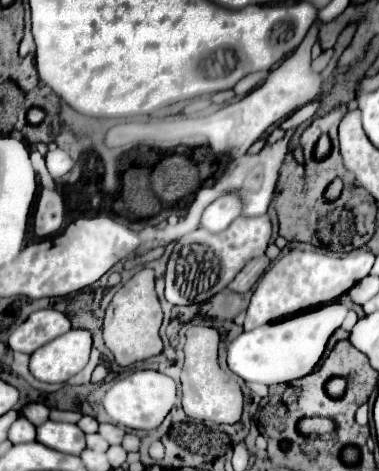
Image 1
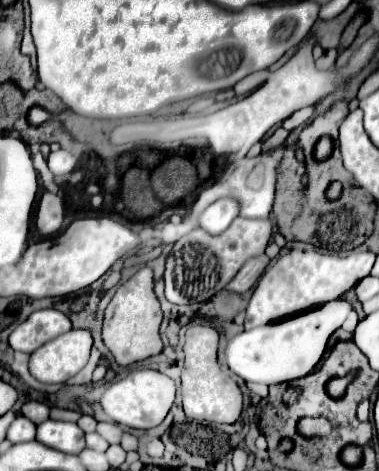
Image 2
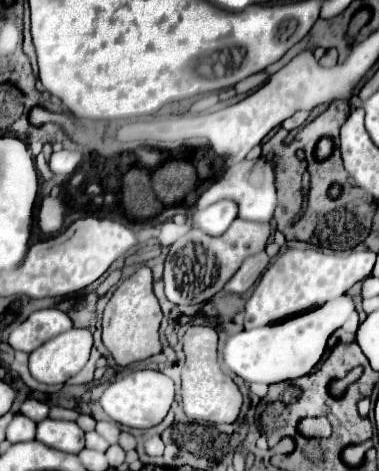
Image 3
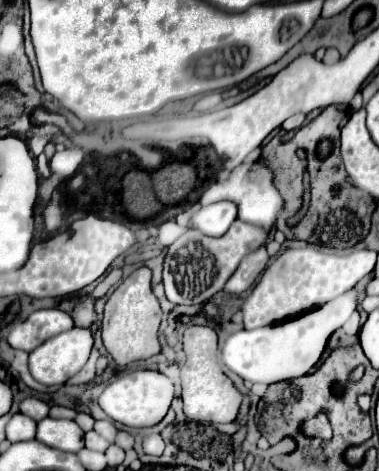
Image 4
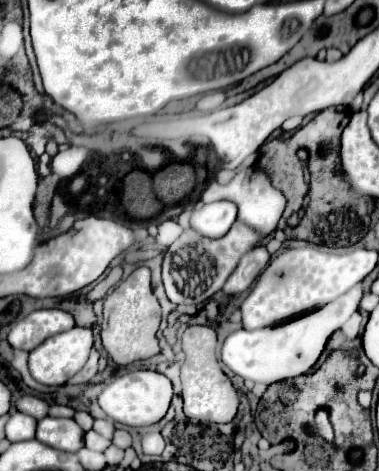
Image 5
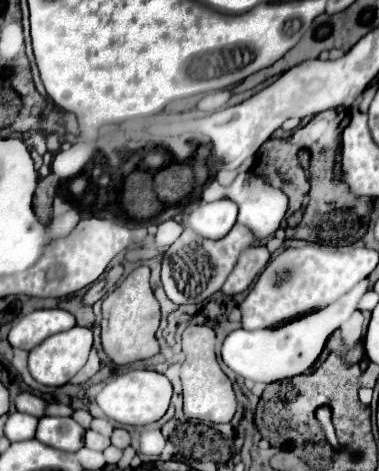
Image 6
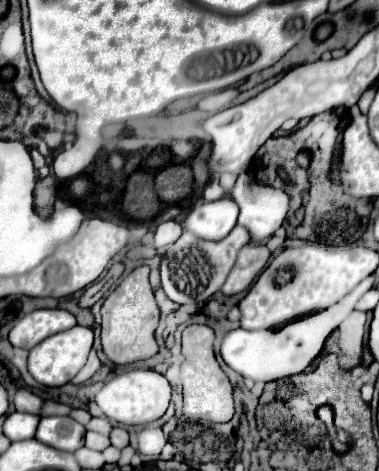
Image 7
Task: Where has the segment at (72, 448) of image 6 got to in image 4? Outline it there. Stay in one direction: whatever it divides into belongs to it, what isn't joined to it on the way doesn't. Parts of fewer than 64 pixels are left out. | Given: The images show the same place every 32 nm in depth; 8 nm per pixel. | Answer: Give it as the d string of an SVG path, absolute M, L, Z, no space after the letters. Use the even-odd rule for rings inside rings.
M40 420L36 440L62 452L78 452L80 448L84 448L84 432L74 420Z

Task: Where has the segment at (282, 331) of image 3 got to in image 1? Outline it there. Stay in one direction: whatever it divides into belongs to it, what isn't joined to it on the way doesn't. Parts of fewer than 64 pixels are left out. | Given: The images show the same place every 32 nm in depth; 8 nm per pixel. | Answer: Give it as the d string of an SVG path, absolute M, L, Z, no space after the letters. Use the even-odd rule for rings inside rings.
M330 302L316 308L316 312L308 310L280 322L258 326L250 332L242 332L228 344L228 368L246 382L260 382L266 386L302 378L314 370L324 354L328 338L336 328L340 328L348 310L350 308L342 302Z

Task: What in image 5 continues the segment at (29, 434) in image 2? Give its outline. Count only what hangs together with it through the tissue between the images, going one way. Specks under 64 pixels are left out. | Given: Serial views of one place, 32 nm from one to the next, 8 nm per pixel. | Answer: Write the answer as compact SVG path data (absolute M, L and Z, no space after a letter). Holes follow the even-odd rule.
M14 412L6 424L6 438L10 442L20 442L20 440L32 440L36 434L36 420L28 414Z

